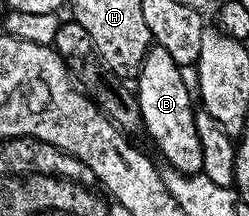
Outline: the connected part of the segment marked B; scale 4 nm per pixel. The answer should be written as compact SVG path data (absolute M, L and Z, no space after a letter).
M152 45L143 58L143 64L137 76L137 94L139 96L139 115L143 118L142 130L151 134L160 153L167 161L166 166L183 175L197 175L202 172L201 141L197 137L195 124L196 108L193 103L193 91L187 88L183 80L184 68L169 57L165 49Z

